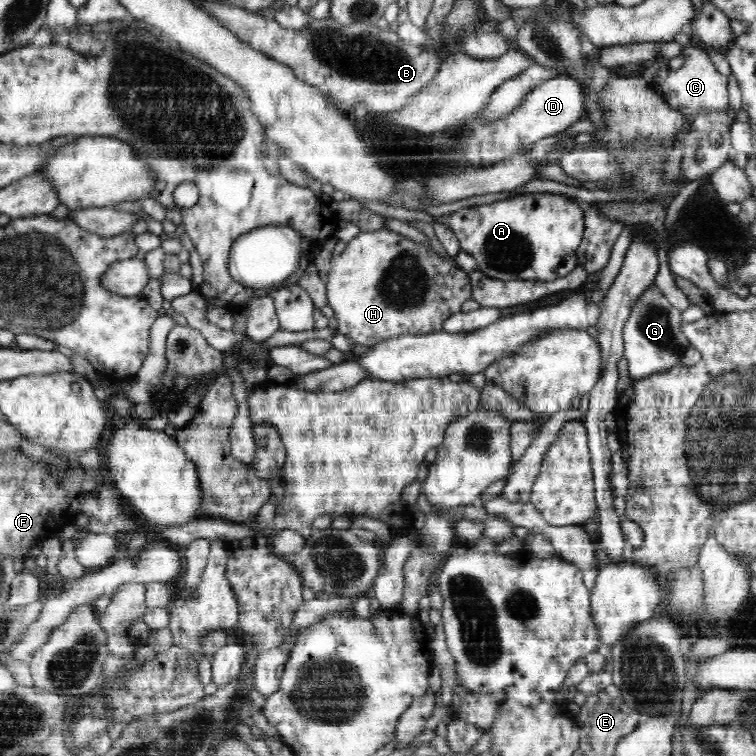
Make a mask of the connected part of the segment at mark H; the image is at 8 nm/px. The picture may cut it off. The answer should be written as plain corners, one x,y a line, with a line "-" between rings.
383,228
362,231
350,240
344,251
332,258
326,281
328,305
334,310
339,332
362,346
404,333
440,332
444,321
473,299
468,273
457,263
438,255
431,247

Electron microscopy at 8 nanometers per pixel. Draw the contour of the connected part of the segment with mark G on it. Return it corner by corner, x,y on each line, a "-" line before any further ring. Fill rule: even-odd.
656,285
646,287
641,293
622,330
625,346
623,367
629,372
630,380
667,371
674,365
694,366
700,362
701,352
692,346
681,330
681,312
672,306

